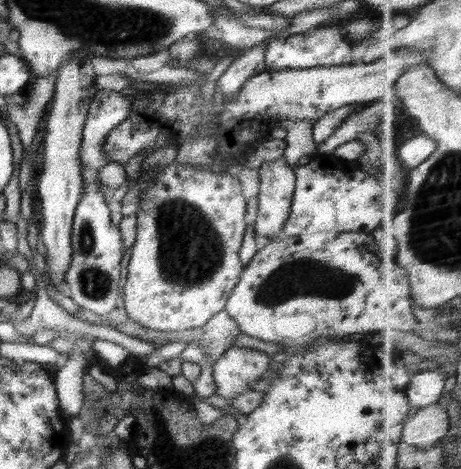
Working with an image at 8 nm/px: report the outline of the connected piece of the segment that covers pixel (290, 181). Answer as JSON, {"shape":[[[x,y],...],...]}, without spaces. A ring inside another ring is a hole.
{"shape":[[[284,157],[263,162],[259,169],[256,235],[274,240],[283,237],[282,228],[290,215],[295,190],[295,173]]]}

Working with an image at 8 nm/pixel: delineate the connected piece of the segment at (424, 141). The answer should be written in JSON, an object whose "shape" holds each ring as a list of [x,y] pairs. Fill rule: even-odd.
{"shape":[[[420,131],[414,138],[397,138],[394,142],[399,160],[408,168],[416,169],[438,150],[438,141]],[[398,142],[398,144],[396,144]]]}

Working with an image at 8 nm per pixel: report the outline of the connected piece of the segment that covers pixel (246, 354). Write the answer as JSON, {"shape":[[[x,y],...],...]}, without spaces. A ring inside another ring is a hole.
{"shape":[[[228,347],[213,364],[216,393],[228,402],[248,389],[255,380],[266,374],[271,357],[260,350],[246,347]]]}

